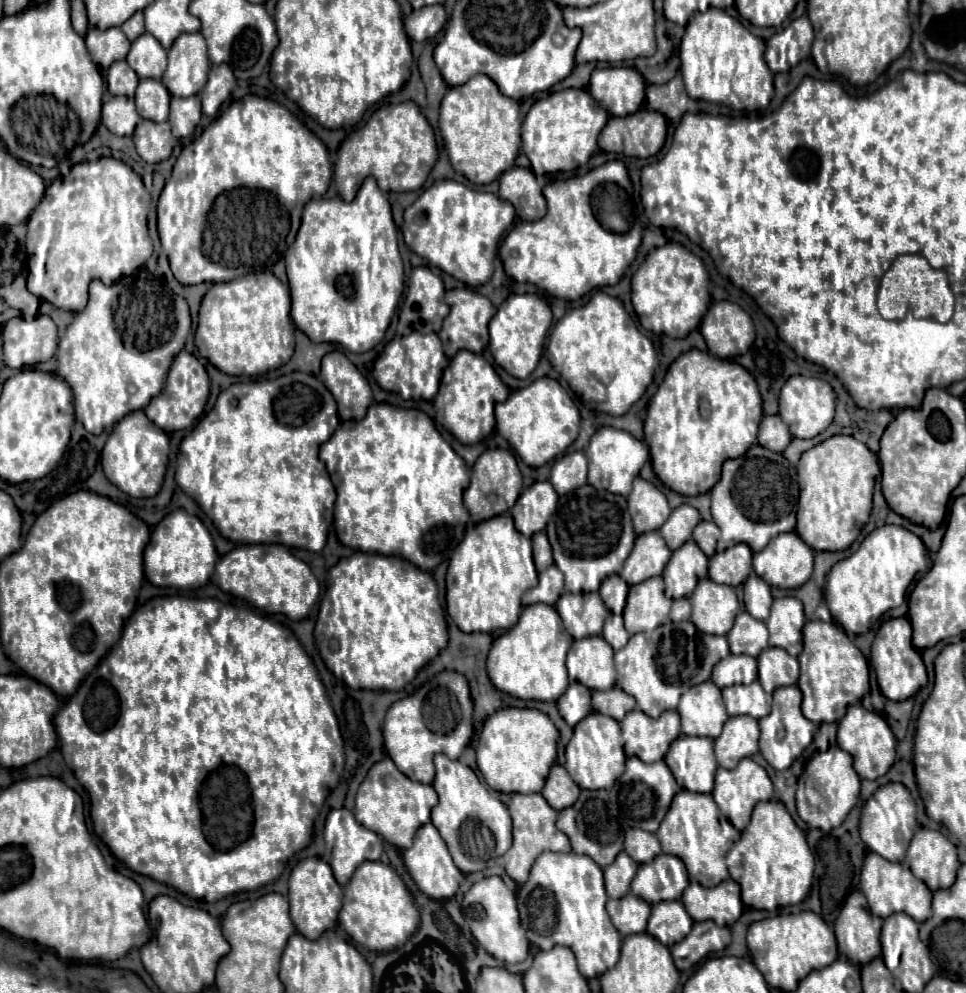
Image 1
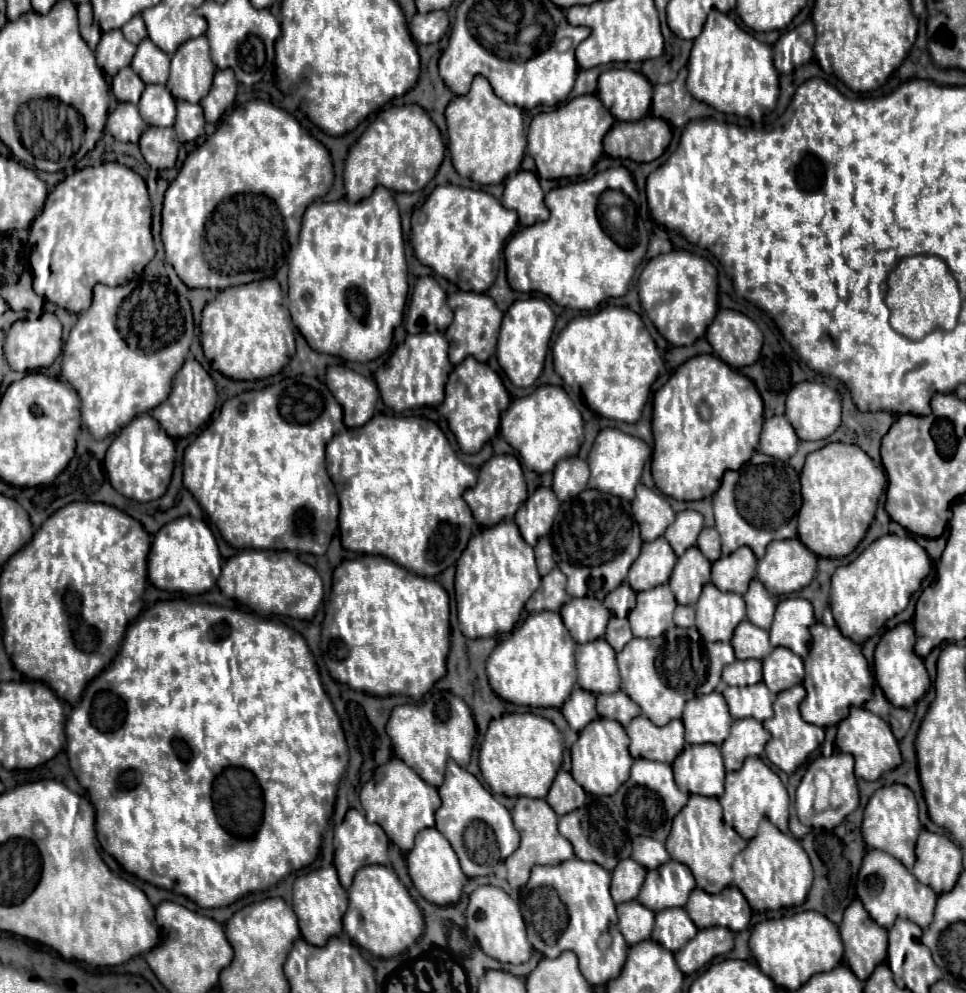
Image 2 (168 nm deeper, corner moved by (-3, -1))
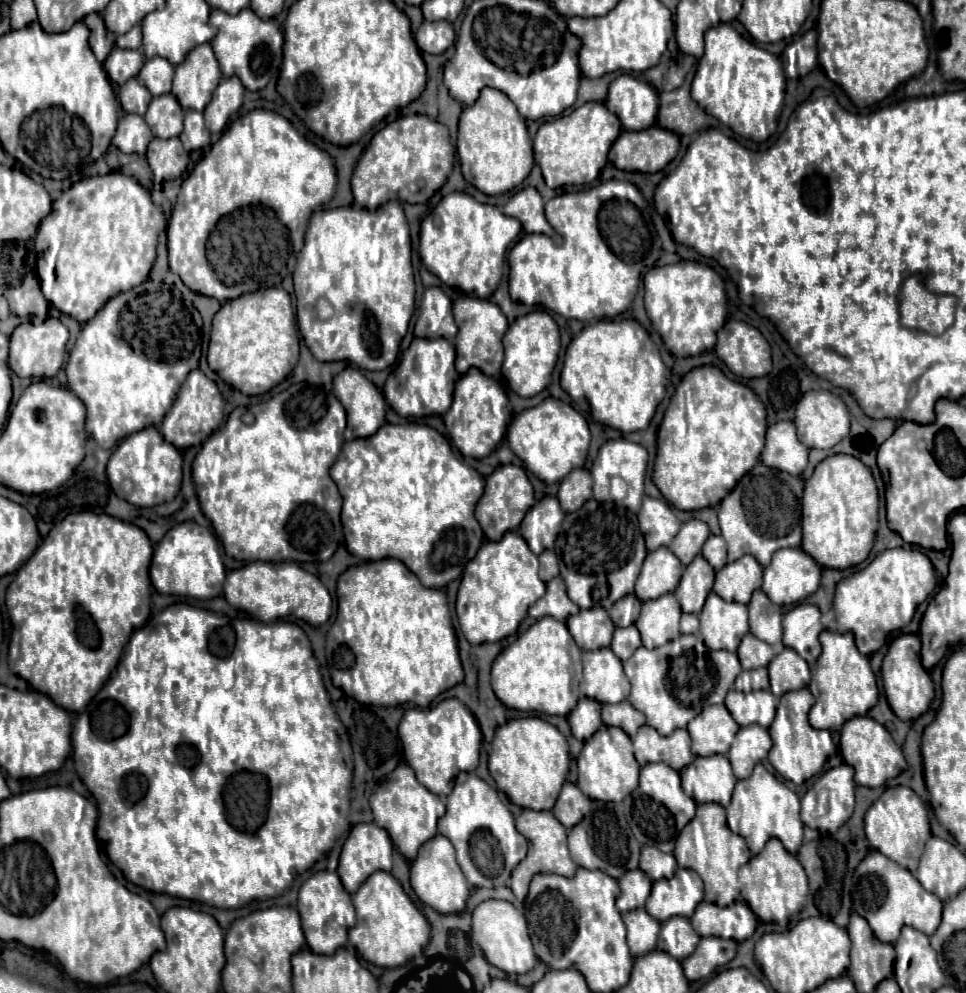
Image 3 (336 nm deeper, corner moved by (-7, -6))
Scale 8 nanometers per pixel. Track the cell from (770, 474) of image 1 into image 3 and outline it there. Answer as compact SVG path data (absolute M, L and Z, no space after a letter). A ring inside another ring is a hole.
M756 464L726 496L718 506L718 520L722 536L728 544L728 562L752 554L762 566L770 564L776 550L788 546L800 546L800 500L804 482L798 476L778 472L776 468L766 468L766 464Z

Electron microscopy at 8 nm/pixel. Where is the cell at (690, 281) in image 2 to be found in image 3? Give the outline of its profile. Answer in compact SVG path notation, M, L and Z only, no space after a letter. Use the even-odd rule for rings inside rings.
M676 262L650 268L644 274L644 304L652 326L674 356L696 356L712 350L716 332L726 322L726 292L722 278L700 262Z

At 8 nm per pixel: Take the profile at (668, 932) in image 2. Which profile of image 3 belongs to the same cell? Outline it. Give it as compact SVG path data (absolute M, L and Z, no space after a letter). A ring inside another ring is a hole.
M674 916L662 924L662 932L658 938L658 950L668 952L676 960L684 960L690 956L698 944L700 936L694 932L688 918Z

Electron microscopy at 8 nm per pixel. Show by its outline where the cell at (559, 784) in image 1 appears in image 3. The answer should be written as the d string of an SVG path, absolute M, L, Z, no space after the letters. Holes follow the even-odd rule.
M566 782L552 808L552 814L566 828L572 828L574 824L578 824L584 818L584 814L588 814L588 810L590 810L590 798L584 796L576 784Z

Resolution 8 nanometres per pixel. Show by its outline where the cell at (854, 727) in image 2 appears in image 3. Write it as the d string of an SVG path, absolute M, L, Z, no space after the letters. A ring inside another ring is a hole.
M856 716L854 720L848 720L844 724L840 736L840 754L844 762L856 770L854 780L860 786L884 786L886 780L896 778L906 768L906 760L900 746L892 740L890 732L870 716Z

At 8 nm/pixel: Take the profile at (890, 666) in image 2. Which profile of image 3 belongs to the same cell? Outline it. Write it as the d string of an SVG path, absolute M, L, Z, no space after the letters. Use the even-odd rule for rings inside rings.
M902 634L892 640L882 660L882 684L888 704L900 720L914 720L928 710L934 698L934 684L930 674L920 664L920 640L916 634Z

